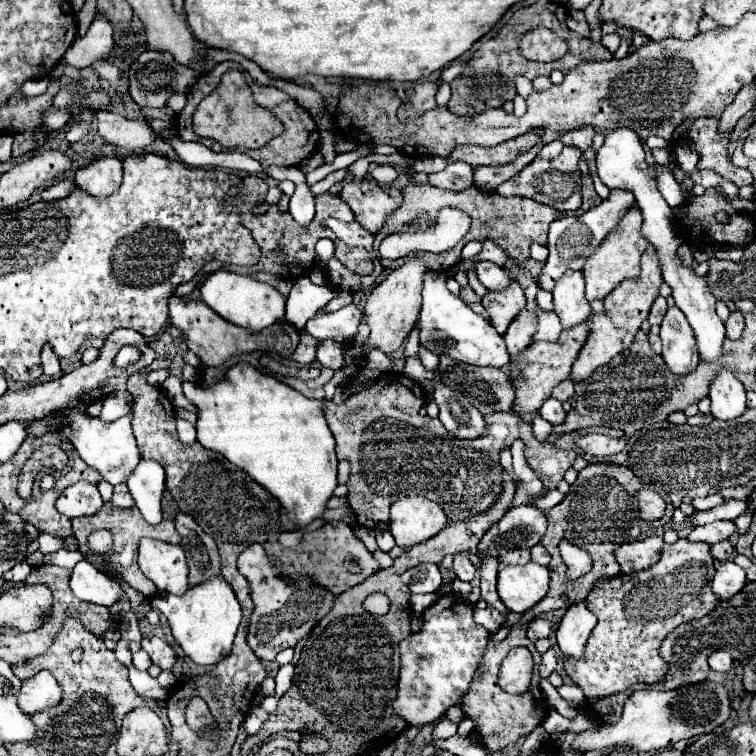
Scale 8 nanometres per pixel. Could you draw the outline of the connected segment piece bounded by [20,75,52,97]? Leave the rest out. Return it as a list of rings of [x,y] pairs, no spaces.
[[[48,75],[48,77],[42,77],[42,79],[32,79],[32,81],[24,83],[20,91],[22,91],[22,95],[30,95],[30,97],[34,97],[34,95],[42,95],[42,93],[46,93],[50,81],[52,81],[50,75]]]

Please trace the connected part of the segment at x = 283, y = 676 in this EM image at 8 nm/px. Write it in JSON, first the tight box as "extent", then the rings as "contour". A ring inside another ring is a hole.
{"extent":[276,663,294,697],"contour":[[[292,663],[280,667],[280,671],[276,675],[276,697],[282,697],[290,689],[292,677],[294,677],[294,665]]]}

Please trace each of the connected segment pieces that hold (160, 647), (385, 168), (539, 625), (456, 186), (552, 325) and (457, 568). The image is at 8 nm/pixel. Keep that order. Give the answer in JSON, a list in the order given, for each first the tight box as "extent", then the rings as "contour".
[{"extent":[142,637,176,671],"contour":[[[144,637],[142,639],[142,649],[152,657],[152,663],[158,665],[164,671],[166,669],[170,671],[174,667],[174,663],[176,663],[172,647],[160,637]]]},{"extent":[372,165,398,185],"contour":[[[378,165],[378,167],[372,171],[372,177],[374,177],[378,183],[390,185],[390,183],[398,177],[398,171],[396,171],[396,167],[392,167],[392,165]]]},{"extent":[526,617,552,641],"contour":[[[536,617],[536,619],[530,623],[526,635],[528,635],[530,641],[538,641],[538,639],[550,635],[550,627],[552,627],[552,621],[548,621],[548,619],[544,619],[544,617]]]},{"extent":[428,163,472,191],"contour":[[[448,163],[440,173],[428,175],[428,183],[440,189],[464,191],[472,185],[472,167],[468,163]]]},{"extent":[532,309,562,341],"contour":[[[538,309],[538,331],[536,331],[532,341],[540,341],[540,339],[558,341],[560,333],[562,333],[562,323],[560,323],[558,315]]]},{"extent":[454,553,476,581],"contour":[[[458,553],[454,557],[454,573],[460,581],[472,581],[474,573],[476,573],[476,567],[468,561],[468,557],[464,553]]]}]

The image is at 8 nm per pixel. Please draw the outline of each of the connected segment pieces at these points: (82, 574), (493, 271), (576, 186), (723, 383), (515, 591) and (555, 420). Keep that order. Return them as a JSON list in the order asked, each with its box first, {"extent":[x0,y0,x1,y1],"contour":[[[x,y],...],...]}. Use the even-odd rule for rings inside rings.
[{"extent":[70,561,120,607],"contour":[[[80,561],[74,567],[70,577],[70,589],[78,599],[88,603],[100,603],[106,607],[116,603],[120,593],[120,585],[116,581],[112,581],[86,561]]]},{"extent":[476,261,516,291],"contour":[[[490,261],[478,263],[478,265],[476,265],[476,275],[478,275],[480,283],[482,283],[488,291],[506,289],[512,281],[516,281],[516,277],[514,277],[508,269],[500,267],[500,265],[496,265],[496,263],[490,263]]]},{"extent":[496,147,582,211],"contour":[[[564,147],[564,151],[556,159],[542,159],[536,157],[530,165],[526,165],[516,177],[502,183],[496,191],[502,197],[528,197],[538,203],[550,205],[558,211],[576,211],[582,205],[580,195],[580,171],[578,171],[578,159],[582,151],[576,147]]]},{"extent":[710,369,746,421],"contour":[[[720,369],[710,385],[712,415],[722,421],[732,421],[746,411],[746,391],[740,381],[726,369]]]},{"extent":[498,563,550,613],"contour":[[[538,563],[504,567],[498,571],[498,595],[508,611],[526,613],[548,593],[550,571]]]},{"extent":[538,399,566,425],"contour":[[[546,399],[544,401],[544,405],[540,407],[540,411],[538,411],[544,419],[548,419],[552,425],[560,425],[560,423],[564,423],[564,417],[566,417],[566,413],[564,413],[564,409],[562,409],[562,403],[558,401],[558,399]]]}]

